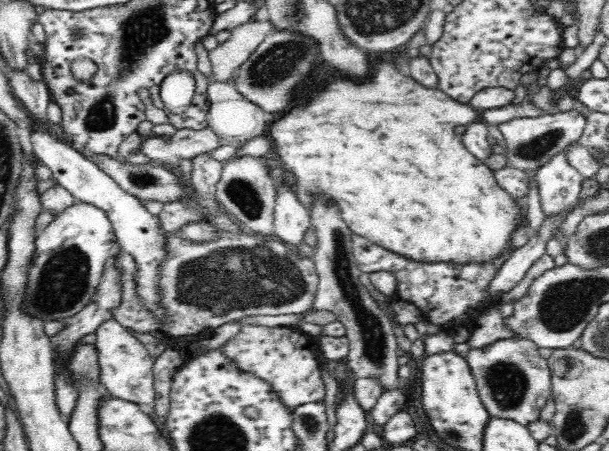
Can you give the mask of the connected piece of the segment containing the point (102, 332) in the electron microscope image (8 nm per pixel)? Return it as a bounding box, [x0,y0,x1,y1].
[96,318,156,405]

